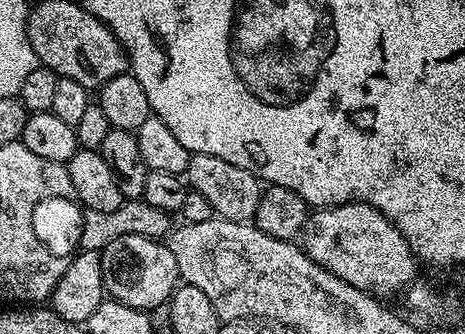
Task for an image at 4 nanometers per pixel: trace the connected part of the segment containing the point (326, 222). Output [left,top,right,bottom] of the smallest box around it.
[302,203,417,301]

